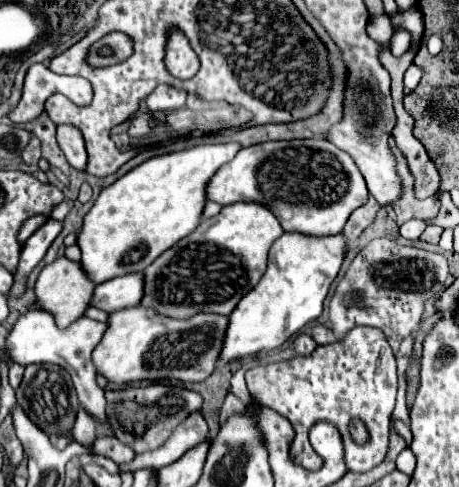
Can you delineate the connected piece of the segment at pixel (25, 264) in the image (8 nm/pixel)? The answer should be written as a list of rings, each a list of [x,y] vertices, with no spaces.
[[[49,219],[27,239],[23,253],[21,253],[19,269],[17,269],[17,275],[15,275],[15,285],[11,289],[11,297],[17,297],[25,291],[25,281],[27,281],[31,269],[45,257],[49,245],[55,241],[59,231],[61,231],[61,223]]]

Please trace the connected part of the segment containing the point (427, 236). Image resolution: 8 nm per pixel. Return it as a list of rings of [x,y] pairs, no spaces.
[[[429,225],[429,227],[423,231],[423,235],[421,235],[421,241],[425,241],[425,243],[431,243],[431,245],[437,245],[437,243],[439,243],[439,237],[441,237],[441,233],[443,233],[443,227]]]

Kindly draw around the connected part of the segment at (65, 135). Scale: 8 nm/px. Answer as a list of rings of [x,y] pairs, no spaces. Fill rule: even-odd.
[[[59,125],[57,127],[57,143],[61,151],[65,153],[71,167],[85,167],[87,165],[87,153],[83,135],[79,129],[73,129],[73,125]]]

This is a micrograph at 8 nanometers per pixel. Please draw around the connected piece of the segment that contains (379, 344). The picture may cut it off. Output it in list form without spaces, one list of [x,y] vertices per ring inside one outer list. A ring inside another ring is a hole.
[[[357,327],[351,329],[343,341],[333,345],[319,345],[313,355],[293,357],[289,361],[269,363],[253,367],[245,373],[249,393],[271,407],[279,415],[287,417],[295,429],[295,441],[291,445],[291,459],[309,469],[321,469],[323,461],[309,443],[309,429],[313,423],[325,419],[331,421],[343,435],[345,461],[349,471],[371,471],[387,455],[391,431],[391,413],[397,392],[396,359],[381,329]],[[361,419],[369,431],[369,441],[359,445],[349,435],[349,421]]]

